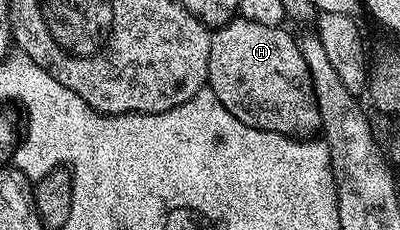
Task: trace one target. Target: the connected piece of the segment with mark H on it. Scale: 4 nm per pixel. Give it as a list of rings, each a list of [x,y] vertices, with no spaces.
[[[241,19],[215,28],[210,39],[208,87],[216,95],[216,99],[224,103],[226,110],[240,119],[240,123],[285,137],[310,139],[322,128],[320,111],[317,110],[313,84],[310,82],[304,56],[300,55],[295,38],[291,35],[289,37],[284,30],[282,27],[264,26]]]

